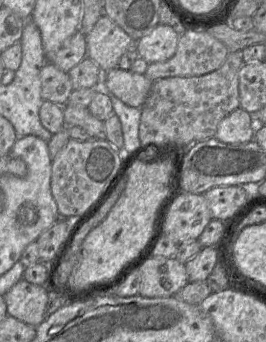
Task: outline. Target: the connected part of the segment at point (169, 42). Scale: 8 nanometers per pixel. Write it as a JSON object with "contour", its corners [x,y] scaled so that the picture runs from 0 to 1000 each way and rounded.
{"contour":[[[590,70],[508,120],[508,143],[556,184],[620,178],[662,149],[673,99],[635,73]]]}

